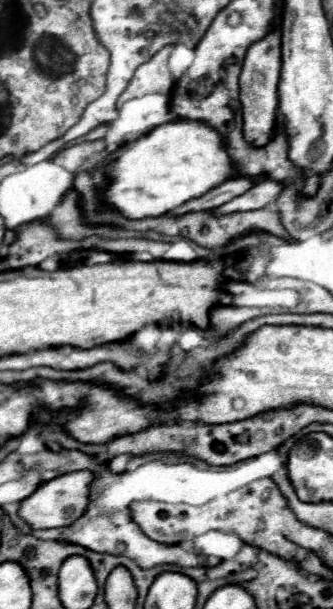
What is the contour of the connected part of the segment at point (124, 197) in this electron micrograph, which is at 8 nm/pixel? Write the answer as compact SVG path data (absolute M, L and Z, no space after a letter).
M173 120L121 148L119 158L107 170L111 182L105 200L127 218L167 214L217 188L233 174L237 174L237 164L229 158L227 140L217 128L203 120Z

